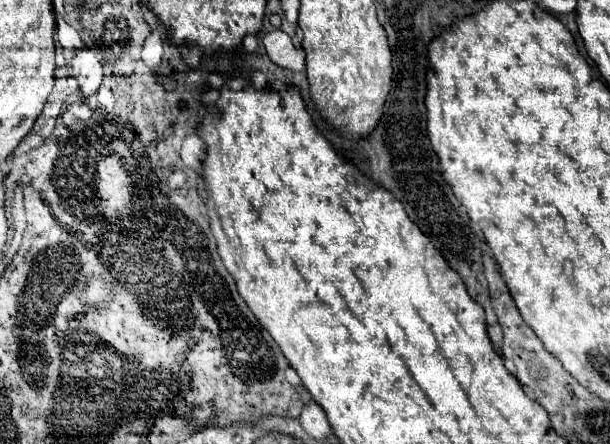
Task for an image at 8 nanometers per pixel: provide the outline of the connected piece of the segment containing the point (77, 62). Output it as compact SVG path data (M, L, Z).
M81 47L75 51L75 57L71 61L71 69L73 69L73 77L79 81L79 87L83 91L83 95L93 95L101 81L103 81L103 65L95 53L95 49L91 47Z

